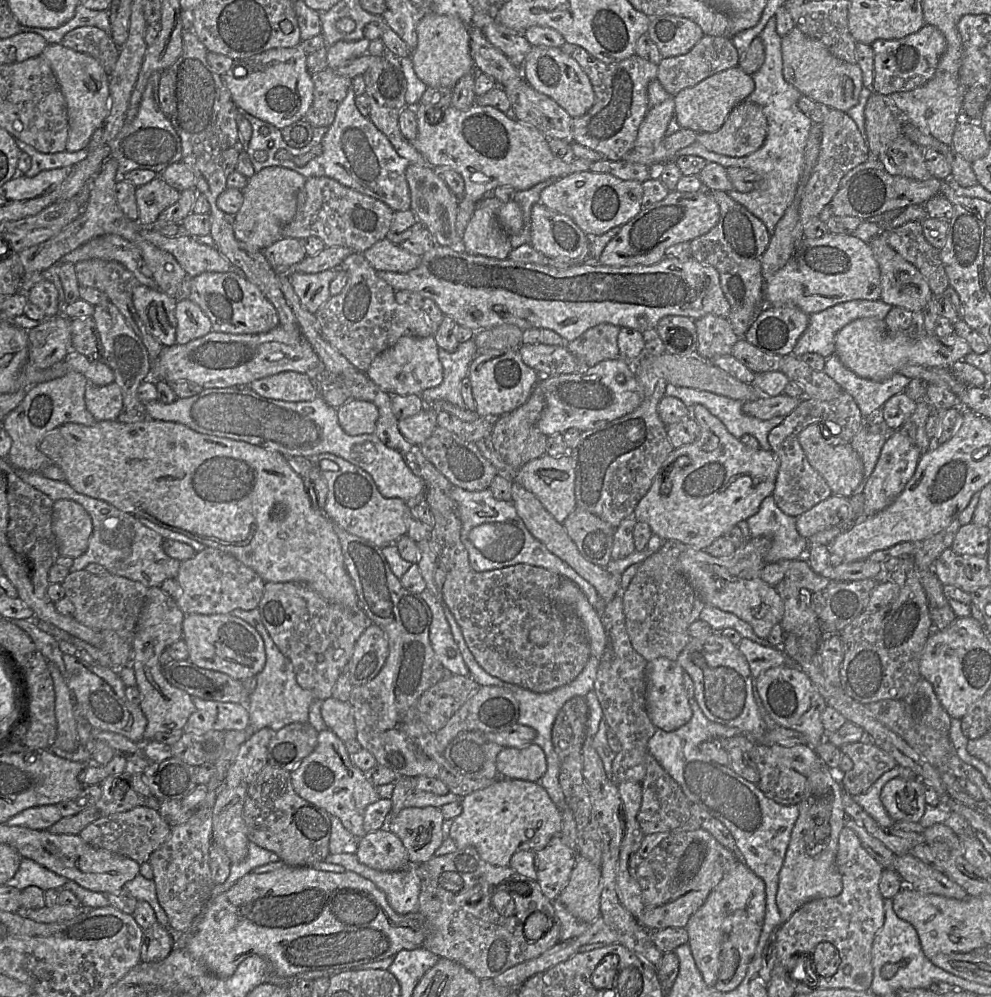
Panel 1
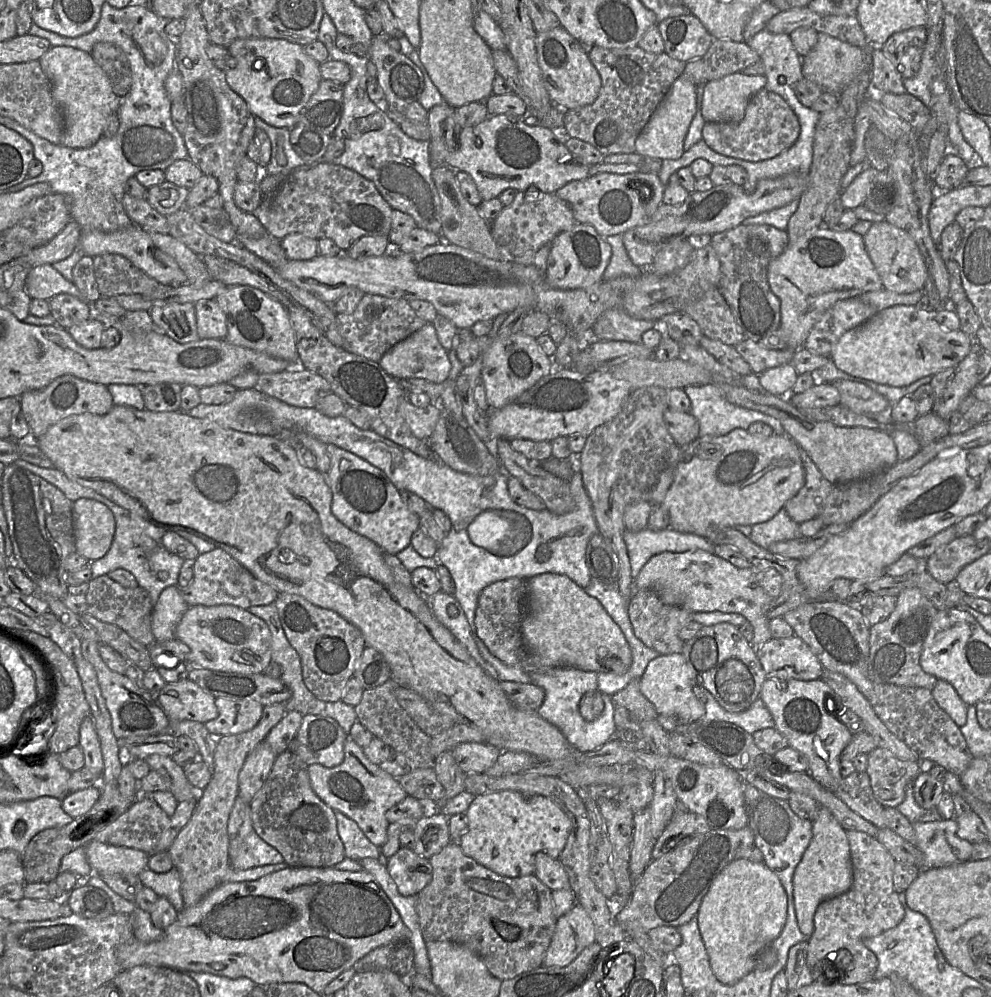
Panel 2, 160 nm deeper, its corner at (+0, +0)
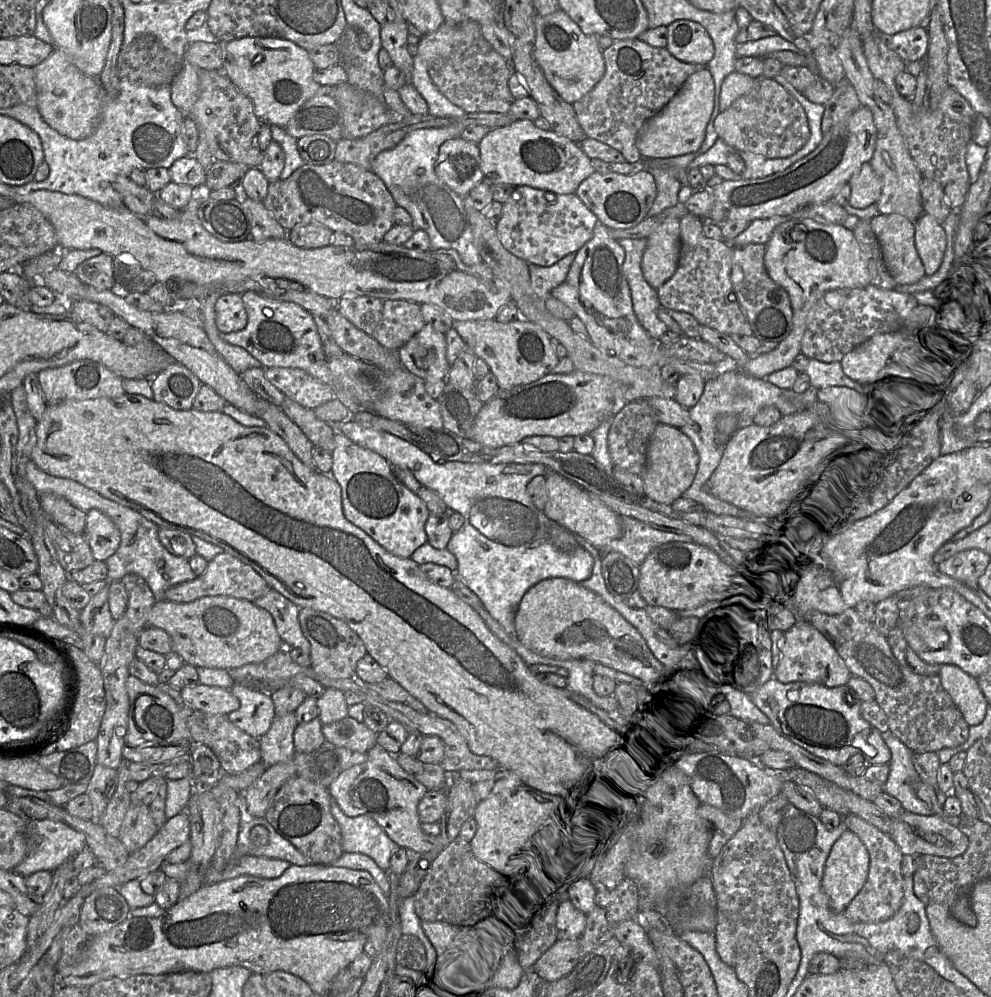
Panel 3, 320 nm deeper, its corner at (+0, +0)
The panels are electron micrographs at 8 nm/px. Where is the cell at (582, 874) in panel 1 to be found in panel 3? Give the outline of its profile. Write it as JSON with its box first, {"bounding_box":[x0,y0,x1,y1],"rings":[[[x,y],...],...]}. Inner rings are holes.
{"bounding_box":[533,939,581,981],"rings":[[[558,939],[534,964],[533,970],[546,981],[568,975],[581,956],[580,939]]]}

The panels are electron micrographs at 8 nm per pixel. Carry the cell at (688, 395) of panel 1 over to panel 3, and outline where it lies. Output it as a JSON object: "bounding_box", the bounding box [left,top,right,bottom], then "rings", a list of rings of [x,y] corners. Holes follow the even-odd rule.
{"bounding_box":[679,369,818,520],"rings":[[[739,369],[736,371],[724,371],[716,378],[706,381],[699,400],[688,409],[689,423],[679,428],[690,439],[698,454],[695,477],[682,497],[701,504],[704,510],[719,516],[727,515],[745,520],[751,520],[751,518],[756,517],[730,503],[717,499],[705,491],[705,485],[719,465],[725,447],[725,445],[720,445],[717,442],[717,419],[722,414],[736,415],[739,419],[739,429],[741,429],[753,424],[755,415],[767,406],[776,407],[780,411],[781,416],[802,412],[805,410],[805,406],[812,405],[818,401],[817,391],[818,389],[812,386],[804,393],[797,393],[792,389],[779,388],[766,379],[752,377]]]}

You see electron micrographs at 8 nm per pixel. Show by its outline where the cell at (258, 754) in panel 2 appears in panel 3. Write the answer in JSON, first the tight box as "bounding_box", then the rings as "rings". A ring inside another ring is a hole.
{"bounding_box":[258,712,298,767],"rings":[[[294,712],[275,715],[269,730],[258,740],[261,761],[266,767],[289,760],[295,753],[293,735],[298,721]]]}

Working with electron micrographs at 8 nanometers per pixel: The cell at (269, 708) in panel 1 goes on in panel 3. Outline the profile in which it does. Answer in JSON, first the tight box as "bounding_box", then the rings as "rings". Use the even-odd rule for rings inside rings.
{"bounding_box":[253,588,310,654],"rings":[[[270,588],[253,603],[272,615],[277,632],[283,642],[283,648],[298,648],[303,653],[310,654],[310,643],[304,636],[299,623],[300,607],[273,588]]]}

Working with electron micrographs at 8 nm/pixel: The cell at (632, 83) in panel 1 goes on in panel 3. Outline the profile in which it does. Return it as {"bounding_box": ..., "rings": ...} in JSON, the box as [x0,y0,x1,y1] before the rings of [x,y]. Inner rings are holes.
{"bounding_box":[573,38,707,164],"rings":[[[639,38],[615,40],[603,50],[603,57],[606,66],[604,76],[587,95],[573,103],[573,108],[587,138],[611,146],[624,156],[627,163],[636,164],[642,157],[636,146],[636,137],[641,127],[667,105],[690,75],[707,69],[707,65],[680,61],[666,47],[653,47]]]}

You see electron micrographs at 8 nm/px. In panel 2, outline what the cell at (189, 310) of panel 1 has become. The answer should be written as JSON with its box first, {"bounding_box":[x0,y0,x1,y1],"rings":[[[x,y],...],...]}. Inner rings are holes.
{"bounding_box":[194,299,227,339],"rings":[[[202,299],[194,303],[197,333],[200,339],[224,339],[227,318],[215,299]]]}

